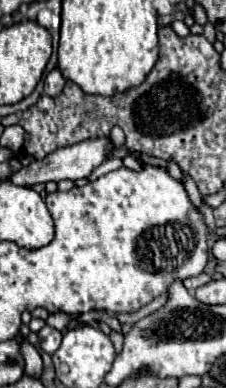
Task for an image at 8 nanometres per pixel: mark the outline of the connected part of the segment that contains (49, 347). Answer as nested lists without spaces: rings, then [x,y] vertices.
[[[44,326],[44,328],[38,332],[38,336],[40,336],[40,348],[42,348],[44,352],[48,352],[48,354],[54,354],[54,352],[58,350],[60,342],[62,342],[62,332],[54,330],[52,326]]]

